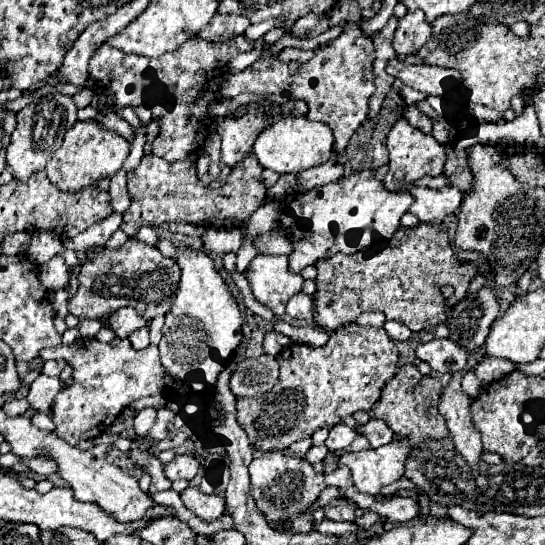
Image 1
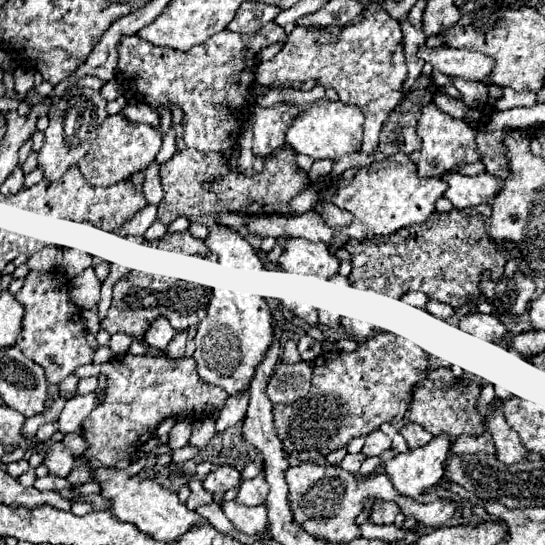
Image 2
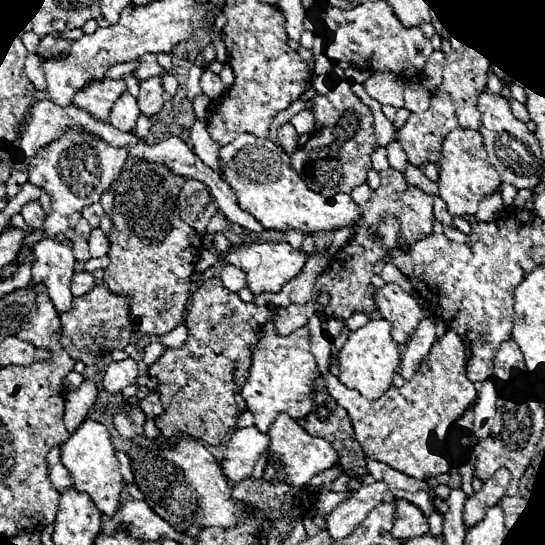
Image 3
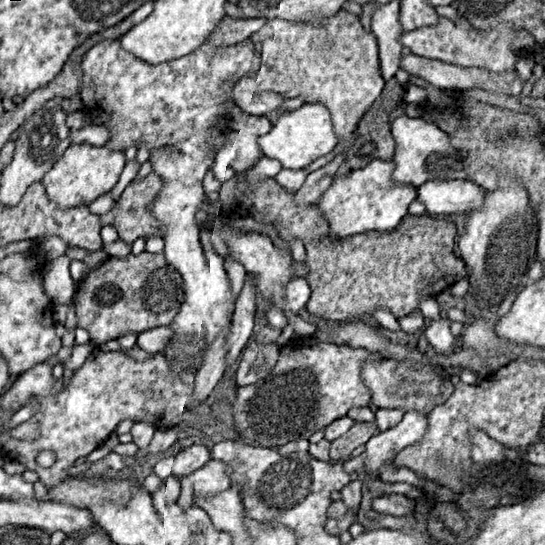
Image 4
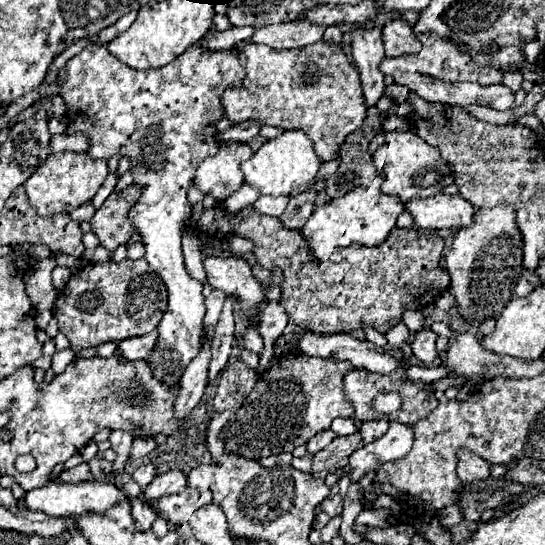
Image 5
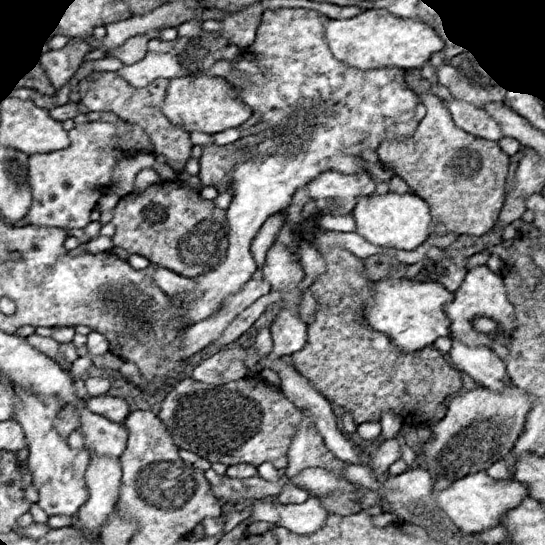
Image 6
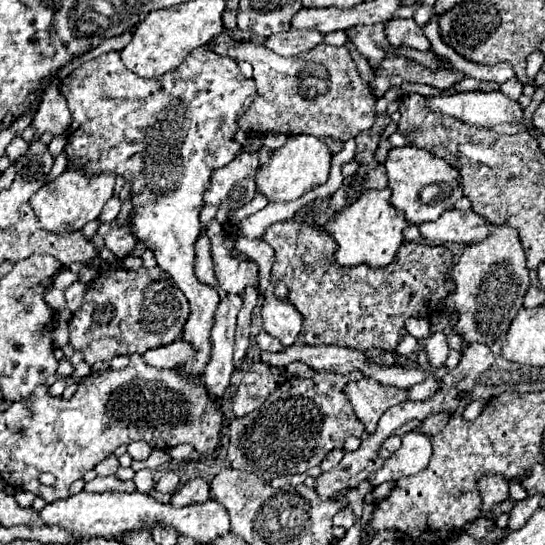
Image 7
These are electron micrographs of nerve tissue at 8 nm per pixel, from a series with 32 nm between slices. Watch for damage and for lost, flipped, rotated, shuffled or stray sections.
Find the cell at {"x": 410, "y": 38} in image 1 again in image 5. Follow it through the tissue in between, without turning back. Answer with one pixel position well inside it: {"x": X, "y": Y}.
{"x": 399, "y": 39}

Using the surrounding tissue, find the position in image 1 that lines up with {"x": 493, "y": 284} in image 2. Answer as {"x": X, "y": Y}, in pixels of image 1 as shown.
{"x": 455, "y": 306}

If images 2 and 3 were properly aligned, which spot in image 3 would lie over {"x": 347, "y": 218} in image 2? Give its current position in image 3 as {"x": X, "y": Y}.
{"x": 285, "y": 325}

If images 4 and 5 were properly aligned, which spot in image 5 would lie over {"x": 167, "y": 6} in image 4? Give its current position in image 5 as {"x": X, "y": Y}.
{"x": 152, "y": 13}

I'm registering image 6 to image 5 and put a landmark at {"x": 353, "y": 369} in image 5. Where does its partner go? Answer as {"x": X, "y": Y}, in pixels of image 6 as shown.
{"x": 312, "y": 433}

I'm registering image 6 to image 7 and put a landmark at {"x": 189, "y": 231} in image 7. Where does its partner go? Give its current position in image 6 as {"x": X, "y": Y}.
{"x": 273, "y": 202}

